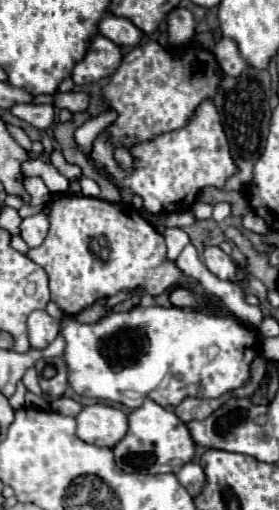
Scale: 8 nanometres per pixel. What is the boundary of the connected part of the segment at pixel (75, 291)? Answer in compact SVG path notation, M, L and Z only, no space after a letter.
M54 194L46 204L50 230L46 240L26 252L26 256L42 266L48 274L50 298L64 310L76 316L100 298L110 298L122 290L136 286L146 288L146 294L158 296L176 286L196 286L192 280L182 280L174 262L166 262L164 238L150 222L130 204L112 204L100 198Z

